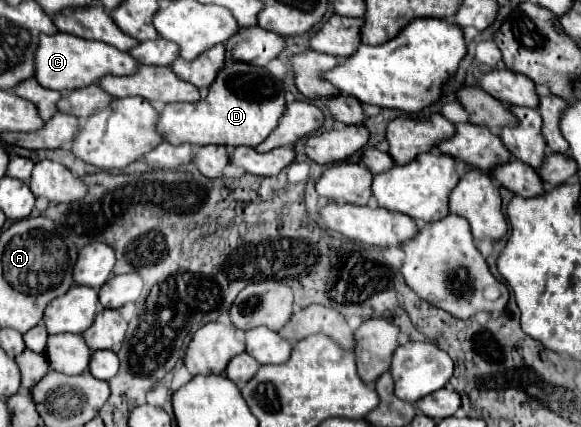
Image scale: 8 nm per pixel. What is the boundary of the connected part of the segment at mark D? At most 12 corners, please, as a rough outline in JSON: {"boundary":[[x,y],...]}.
{"boundary":[[227,63],[209,101],[169,103],[169,143],[255,147],[285,109],[263,67]]}

